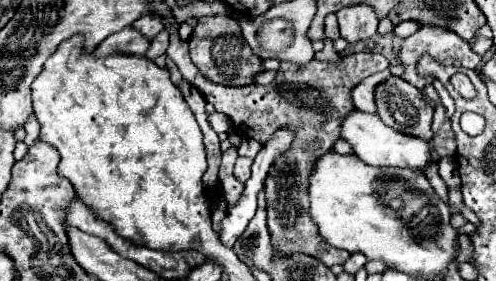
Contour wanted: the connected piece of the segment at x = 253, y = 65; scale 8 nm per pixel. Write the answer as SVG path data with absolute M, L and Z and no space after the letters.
M205 16L199 18L197 26L193 28L193 34L189 38L189 52L193 64L199 68L199 72L211 80L213 84L223 86L249 86L255 84L255 76L263 72L263 60L253 54L249 44L245 42L241 34L241 26L231 16Z

